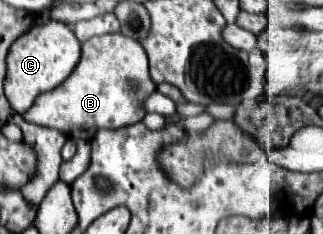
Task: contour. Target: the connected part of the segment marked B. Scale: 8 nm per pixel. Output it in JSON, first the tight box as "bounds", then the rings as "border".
{"bounds":[21,32,155,140],"border":[[[119,32],[103,34],[83,42],[81,60],[73,74],[55,90],[39,94],[33,106],[21,116],[27,122],[57,128],[69,138],[93,140],[95,132],[101,128],[121,128],[141,122],[145,116],[141,104],[151,90],[155,90],[155,84],[149,76],[143,46]]]}

